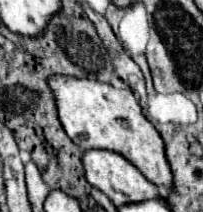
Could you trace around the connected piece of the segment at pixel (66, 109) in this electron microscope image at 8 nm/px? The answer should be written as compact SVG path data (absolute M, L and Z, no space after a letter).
M53 75L49 87L55 93L59 121L67 135L85 151L105 149L123 155L157 187L165 187L169 193L175 191L173 171L165 155L165 141L155 125L143 115L139 101L131 89L115 89L109 83L99 83L91 79L71 79Z

